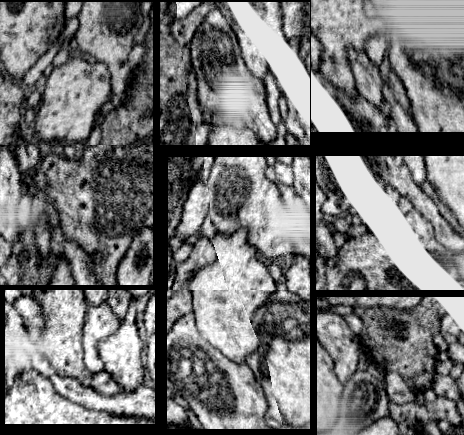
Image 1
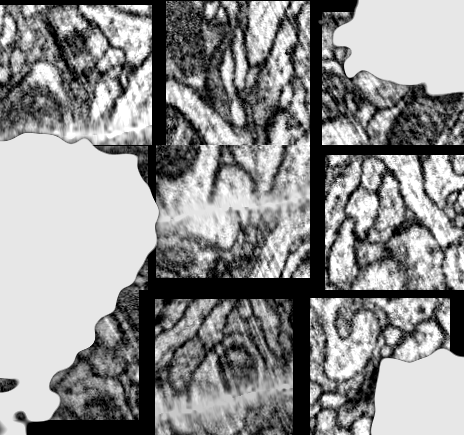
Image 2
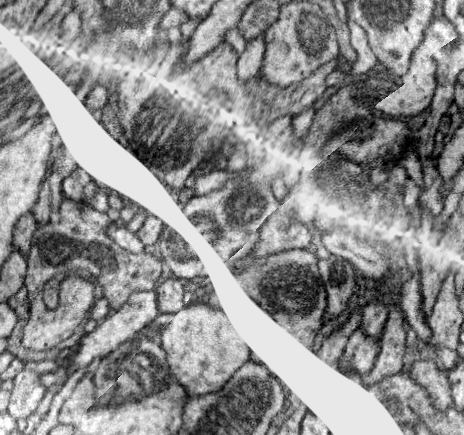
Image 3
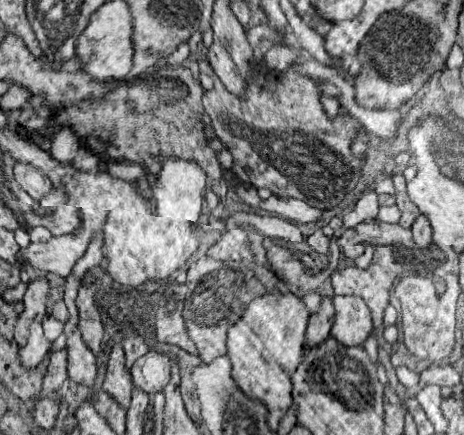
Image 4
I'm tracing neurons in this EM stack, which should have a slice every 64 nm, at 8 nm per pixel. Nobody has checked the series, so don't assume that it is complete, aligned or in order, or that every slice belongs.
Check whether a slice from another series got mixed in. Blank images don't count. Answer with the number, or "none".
none

